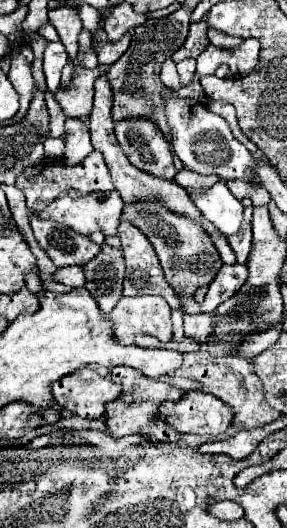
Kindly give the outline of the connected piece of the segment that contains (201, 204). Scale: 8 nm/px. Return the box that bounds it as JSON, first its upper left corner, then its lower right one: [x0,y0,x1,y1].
[193,181,243,235]

